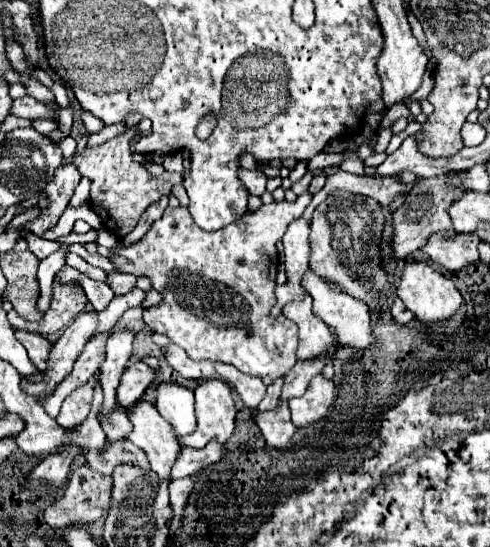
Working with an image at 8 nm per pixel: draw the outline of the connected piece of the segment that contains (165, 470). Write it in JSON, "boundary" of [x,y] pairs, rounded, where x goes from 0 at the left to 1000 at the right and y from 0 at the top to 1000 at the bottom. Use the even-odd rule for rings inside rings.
{"boundary":[[[284,731],[263,750],[263,768],[271,786],[259,793],[259,804],[300,830],[308,859],[324,874],[345,874],[349,852],[365,834],[353,779],[320,753],[308,735],[296,731]]]}

